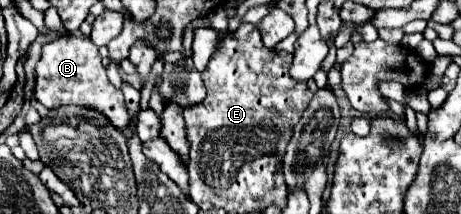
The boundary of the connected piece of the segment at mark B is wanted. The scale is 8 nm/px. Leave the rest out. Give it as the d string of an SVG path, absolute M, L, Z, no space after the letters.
M63 36L53 42L47 42L47 48L43 48L43 56L37 62L37 78L39 78L37 80L39 102L47 110L75 104L75 106L95 108L97 112L101 110L101 114L111 124L115 124L117 130L123 130L129 124L129 112L123 94L107 80L99 50L89 38Z

